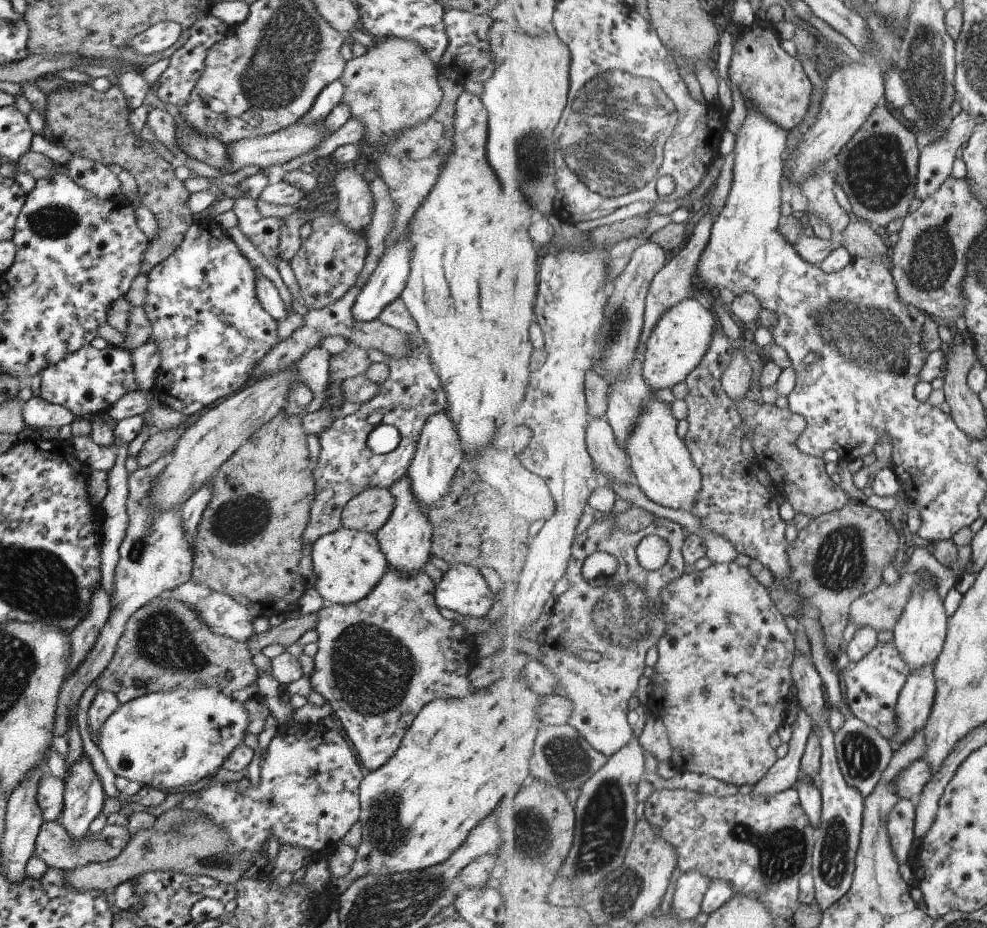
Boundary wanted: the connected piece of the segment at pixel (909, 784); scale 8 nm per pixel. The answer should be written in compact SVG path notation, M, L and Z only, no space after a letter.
M919 759L905 772L902 772L896 782L896 791L901 799L916 800L932 776L932 766L927 762L927 759Z

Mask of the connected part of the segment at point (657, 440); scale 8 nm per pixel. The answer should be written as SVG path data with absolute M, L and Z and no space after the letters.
M653 392L648 407L636 420L635 430L628 436L626 453L636 483L647 498L665 507L691 512L699 500L702 472L694 464L686 441L677 434L677 421L671 403L661 402Z

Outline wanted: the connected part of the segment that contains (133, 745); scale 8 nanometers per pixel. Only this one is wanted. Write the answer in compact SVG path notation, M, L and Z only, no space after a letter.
M161 687L161 690L146 692L119 705L115 712L102 722L97 732L98 742L95 744L115 777L135 781L141 787L160 791L169 788L175 790L187 784L191 785L201 778L213 777L232 750L243 742L247 725L248 716L244 704L223 695L217 687Z

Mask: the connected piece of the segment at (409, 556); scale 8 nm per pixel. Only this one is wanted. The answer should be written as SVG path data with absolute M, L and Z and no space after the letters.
M406 474L401 475L387 489L393 495L394 507L389 518L376 530L374 537L377 539L380 551L387 559L387 565L397 569L401 575L413 575L421 571L429 557L432 524L426 511L414 499L410 480Z

